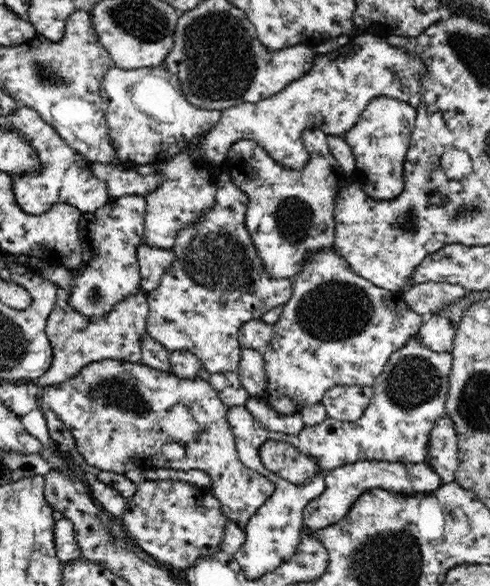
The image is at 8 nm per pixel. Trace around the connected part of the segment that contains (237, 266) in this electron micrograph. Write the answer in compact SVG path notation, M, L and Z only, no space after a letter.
M232 174L219 179L214 205L204 210L195 220L175 234L172 265L159 278L158 286L147 292L149 314L146 333L158 340L171 352L190 352L200 360L201 367L209 373L236 372L240 361L240 327L246 321L261 319L271 308L283 306L292 297L292 280L272 279L262 266L252 238L245 226L245 213L249 205L249 195L238 187Z

